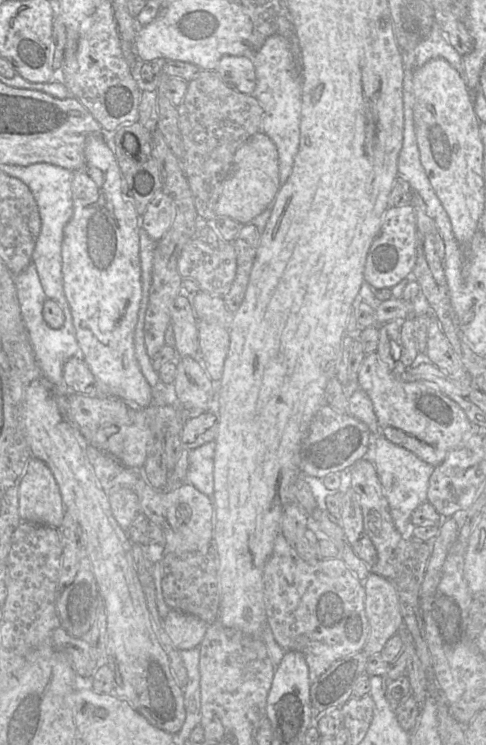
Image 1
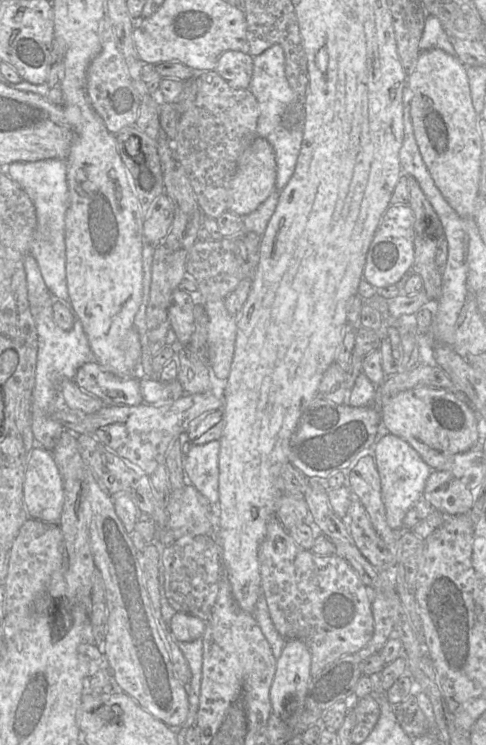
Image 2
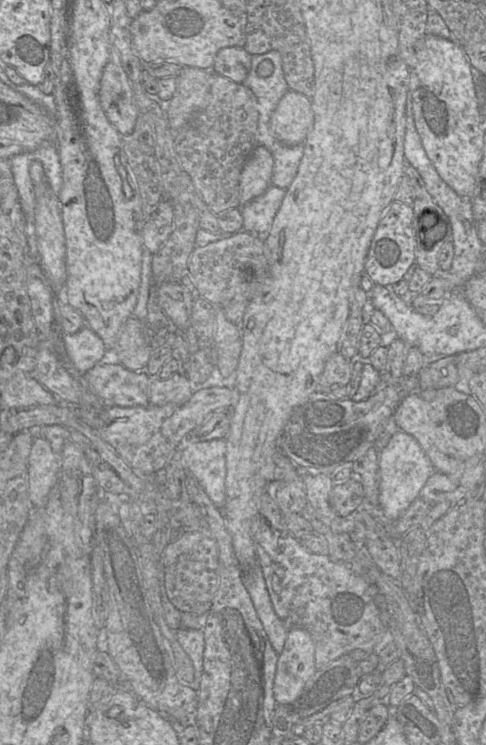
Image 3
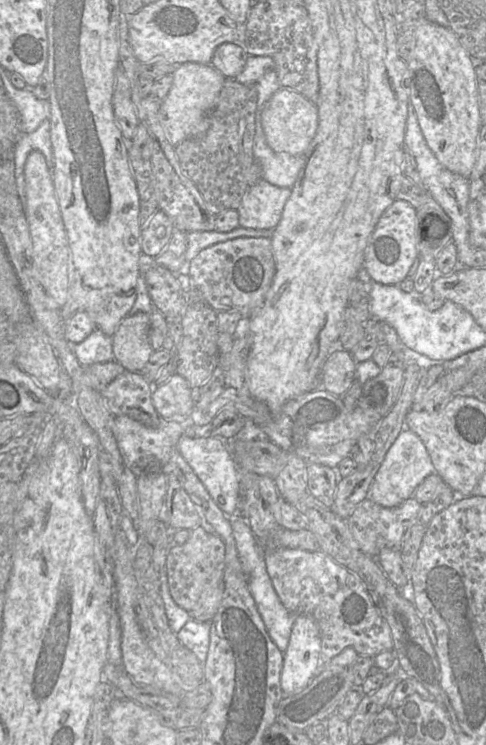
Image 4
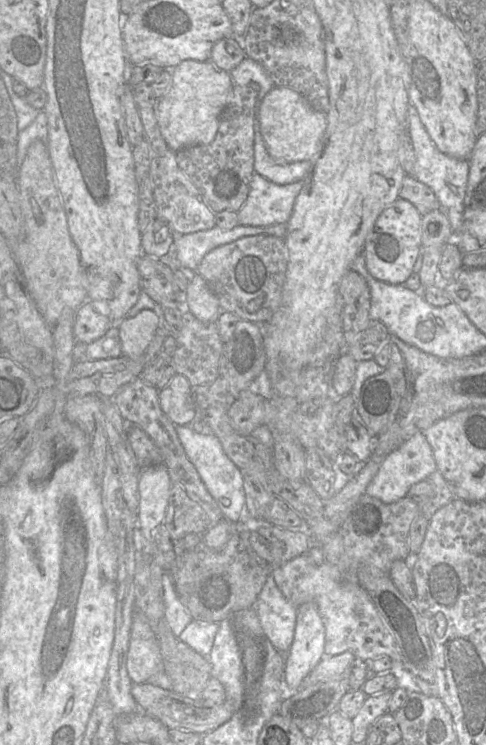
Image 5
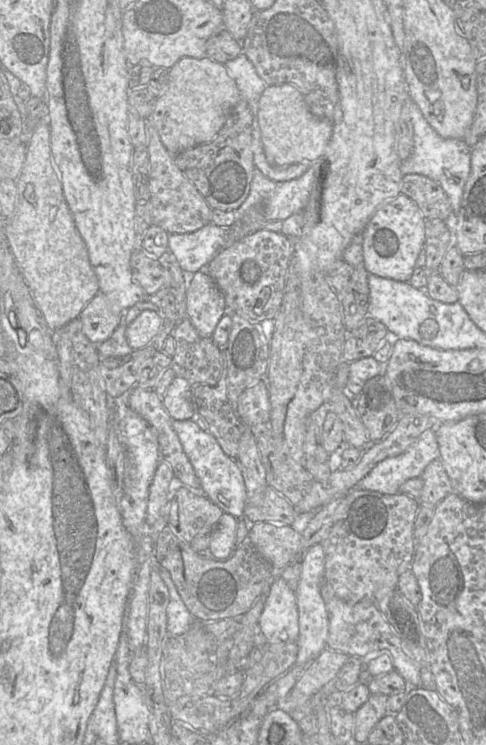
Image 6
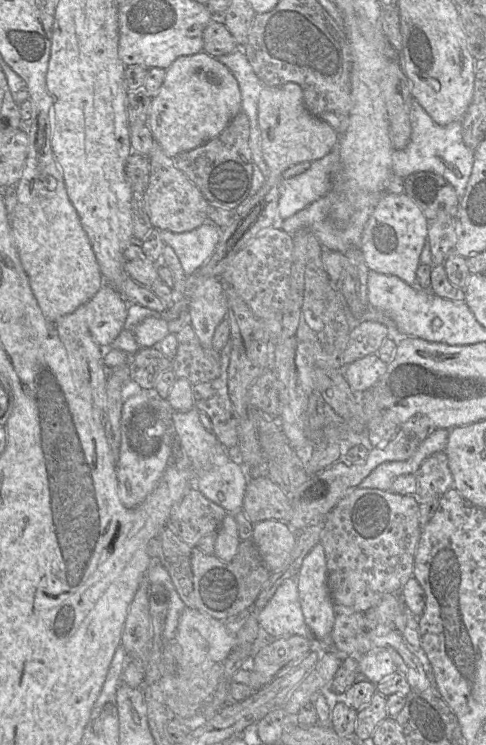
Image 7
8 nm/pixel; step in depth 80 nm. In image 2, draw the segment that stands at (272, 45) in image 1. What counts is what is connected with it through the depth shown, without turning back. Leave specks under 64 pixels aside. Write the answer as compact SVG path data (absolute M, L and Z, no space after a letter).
M274 44L265 50L263 53L255 56L253 58L253 76L251 83L249 85L249 90L253 93L259 105L259 119L257 125L257 136L263 137L269 141L272 145L277 163L277 178L276 178L276 189L281 191L290 181L296 167L298 156L300 154L302 141L303 141L303 132L304 132L304 122L300 122L298 125L295 125L292 129L287 129L282 124L282 119L287 111L287 109L297 103L299 99L303 99L304 106L304 97L300 97L290 86L285 72L285 53L283 47L280 44Z

